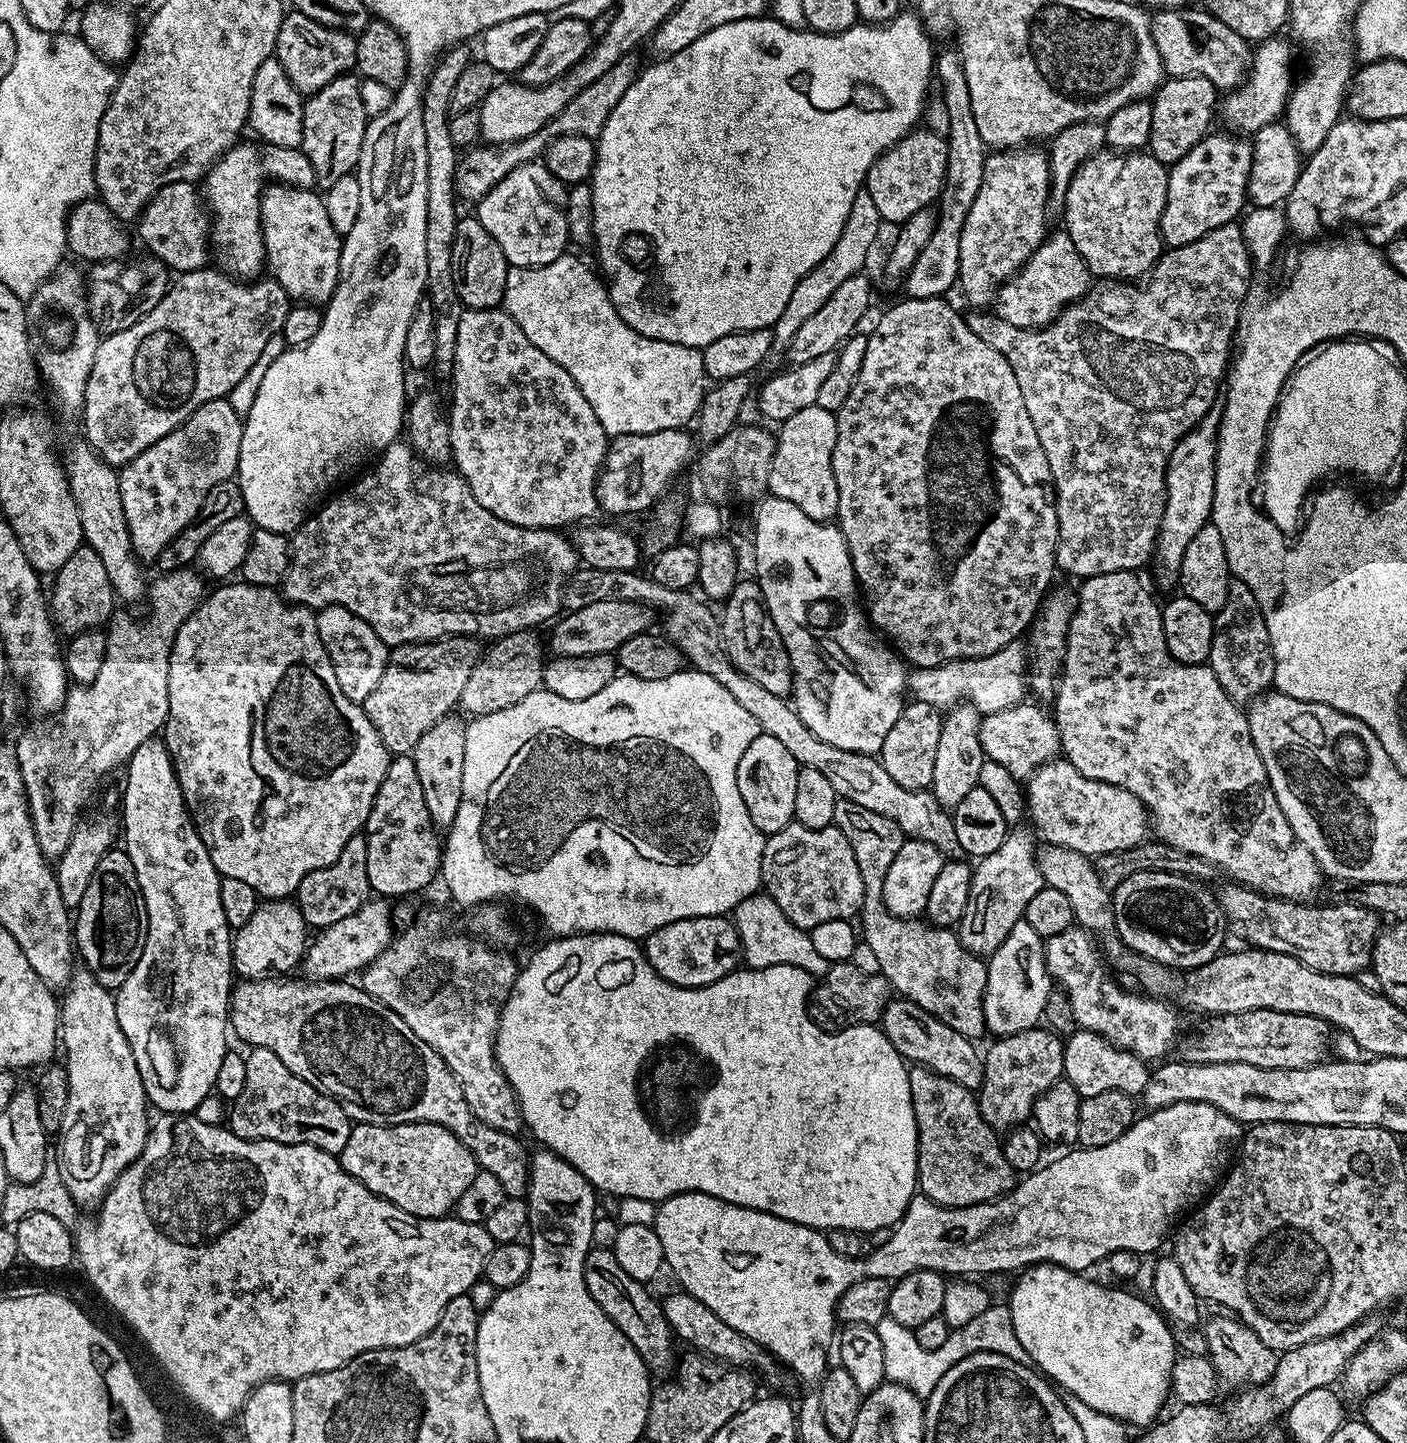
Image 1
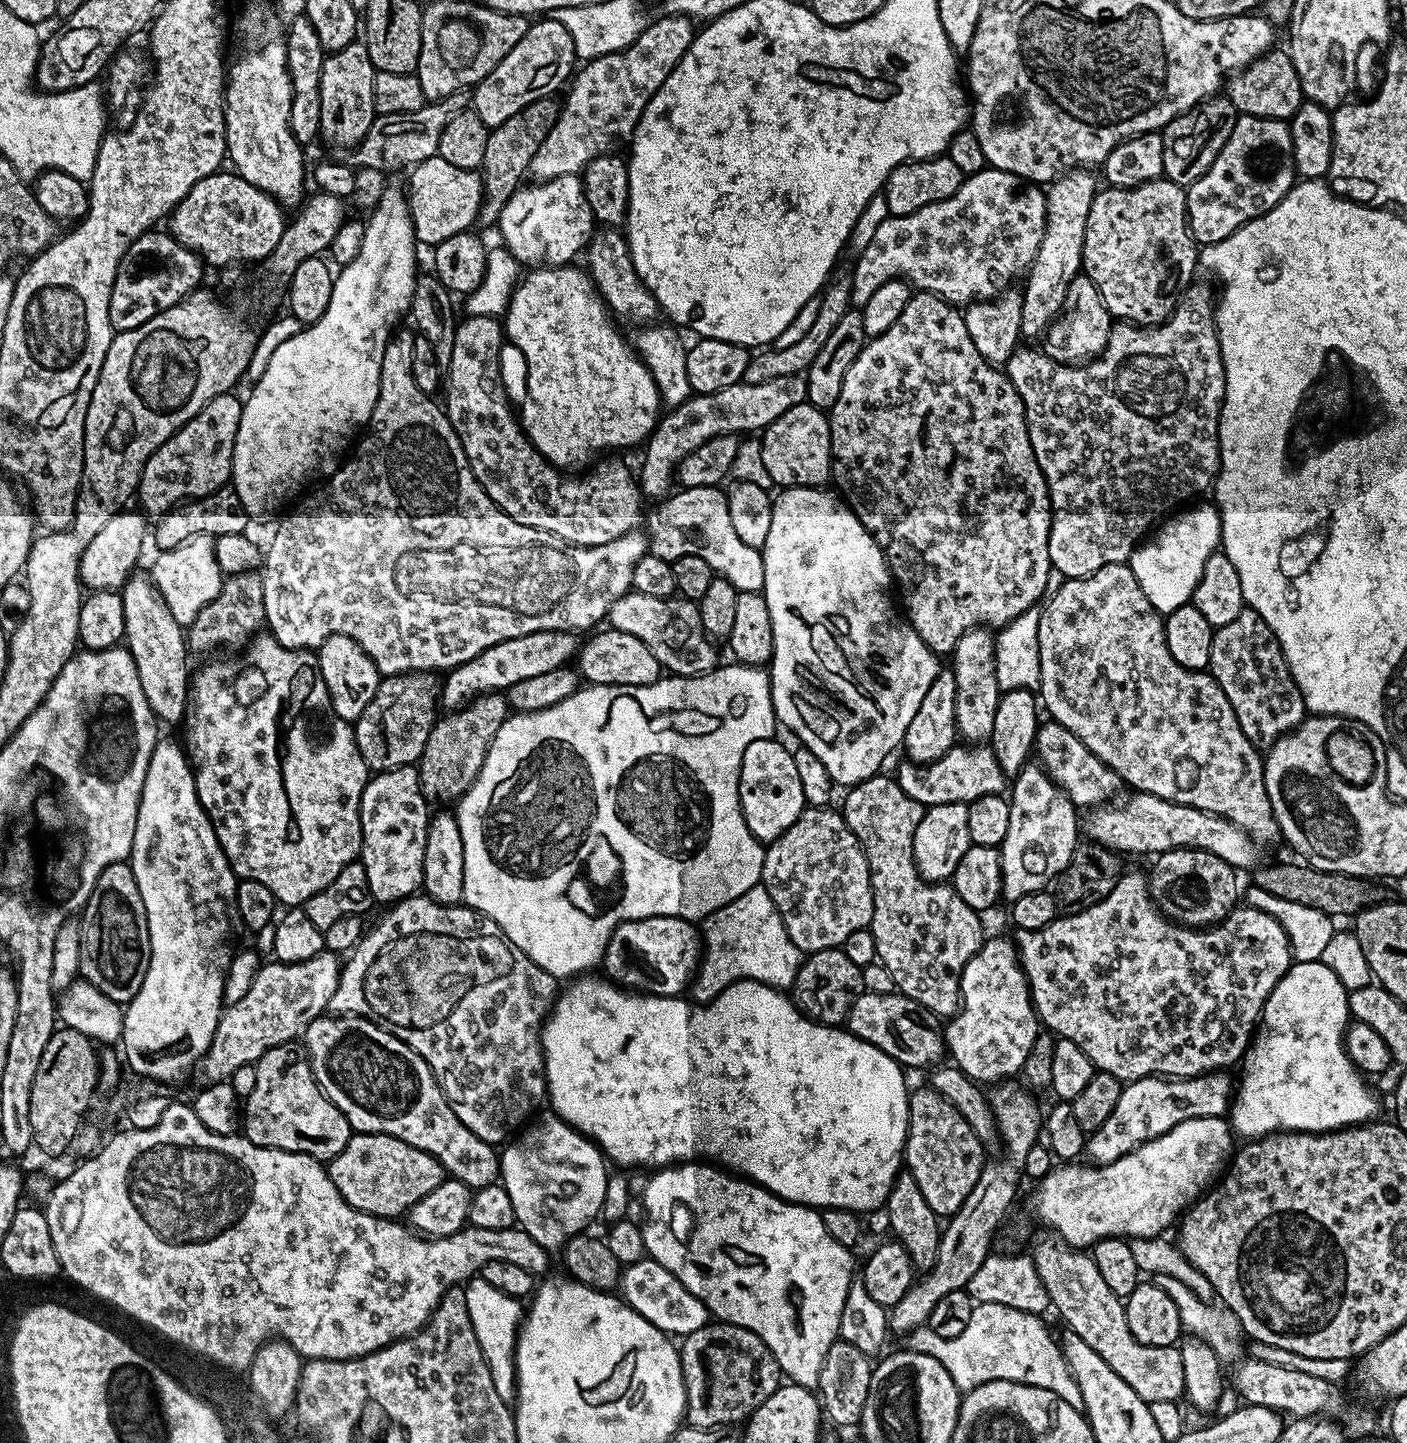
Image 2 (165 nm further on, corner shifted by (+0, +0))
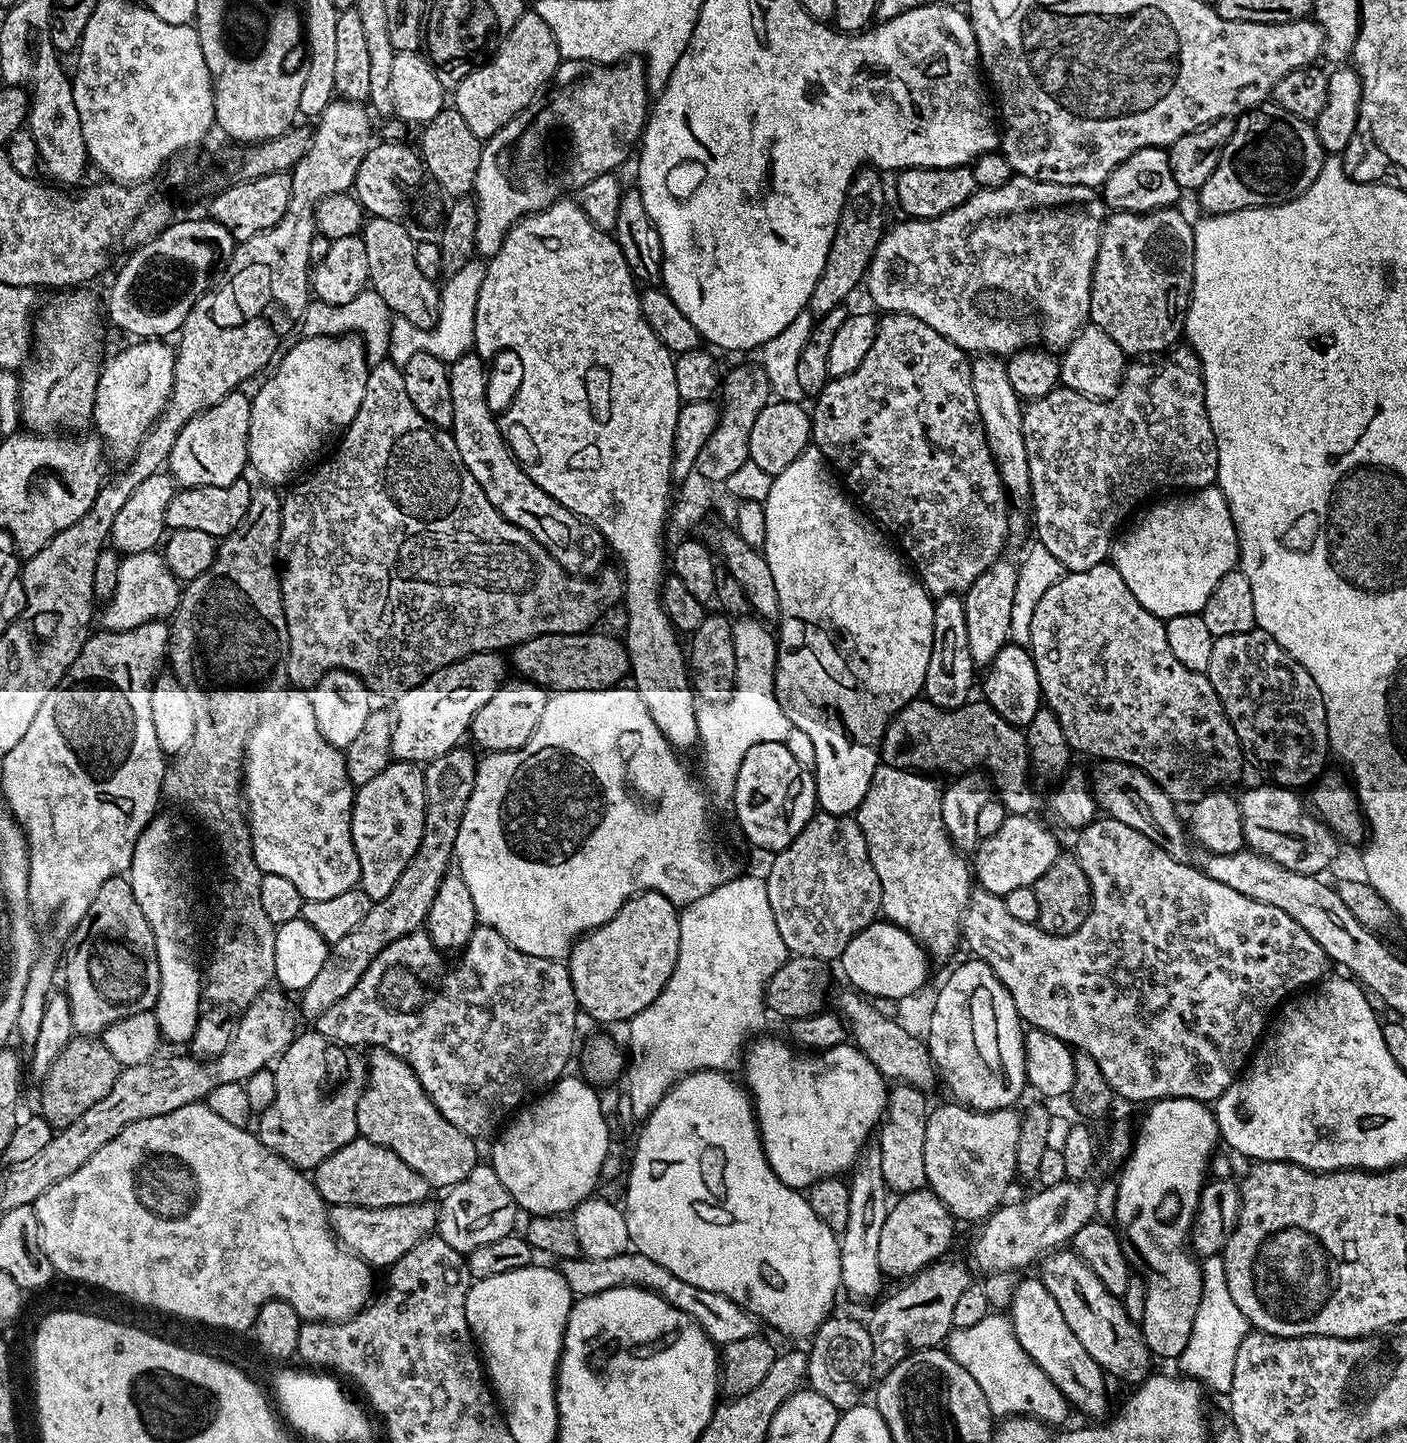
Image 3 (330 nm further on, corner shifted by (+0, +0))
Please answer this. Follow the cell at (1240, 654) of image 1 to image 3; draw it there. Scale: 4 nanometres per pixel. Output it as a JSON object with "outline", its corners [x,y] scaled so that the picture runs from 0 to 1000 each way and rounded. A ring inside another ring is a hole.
{"outline":[[[891,435],[883,439],[864,441],[857,468],[871,492],[871,498],[874,498],[874,503],[877,503],[877,509],[880,509],[881,520],[886,529],[888,527],[894,534],[901,537],[899,538],[903,543],[910,546],[925,547],[935,543],[942,534],[941,529],[944,524],[945,527],[942,489],[940,478],[934,475],[934,470],[928,467],[925,460],[920,459],[920,456],[917,456],[917,453],[914,453],[903,439]]]}

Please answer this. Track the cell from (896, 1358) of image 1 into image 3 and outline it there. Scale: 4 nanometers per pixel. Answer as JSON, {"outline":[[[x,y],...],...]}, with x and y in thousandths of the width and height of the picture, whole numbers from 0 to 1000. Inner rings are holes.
{"outline":[[[704,911],[698,913],[693,919],[677,920],[672,929],[674,939],[695,958],[698,966],[701,966],[701,972],[704,974],[706,982],[719,983],[721,981],[734,981],[736,984],[746,988],[756,988],[760,986],[759,970],[743,955],[741,947],[738,947],[726,936],[726,930],[721,923],[719,914],[714,911]]]}

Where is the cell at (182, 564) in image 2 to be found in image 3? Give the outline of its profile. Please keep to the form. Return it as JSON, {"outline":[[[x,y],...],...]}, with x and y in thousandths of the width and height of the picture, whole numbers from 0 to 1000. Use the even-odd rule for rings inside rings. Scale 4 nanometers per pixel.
{"outline":[[[113,382],[88,385],[84,395],[84,406],[81,406],[81,412],[73,419],[73,435],[77,438],[89,438],[107,430],[117,430],[124,425],[129,412],[129,403],[118,392]]]}

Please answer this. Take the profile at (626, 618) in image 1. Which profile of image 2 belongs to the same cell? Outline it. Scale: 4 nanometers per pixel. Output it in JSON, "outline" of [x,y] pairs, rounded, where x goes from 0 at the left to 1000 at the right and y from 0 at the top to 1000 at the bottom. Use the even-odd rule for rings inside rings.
{"outline":[[[380,438],[371,442],[362,442],[343,450],[334,459],[326,460],[315,469],[312,487],[316,491],[329,491],[333,485],[338,485],[342,481],[348,480],[357,480],[365,473],[372,473],[374,470],[380,470],[382,467],[388,467],[390,464],[402,462],[410,454],[411,441],[409,438]]]}

